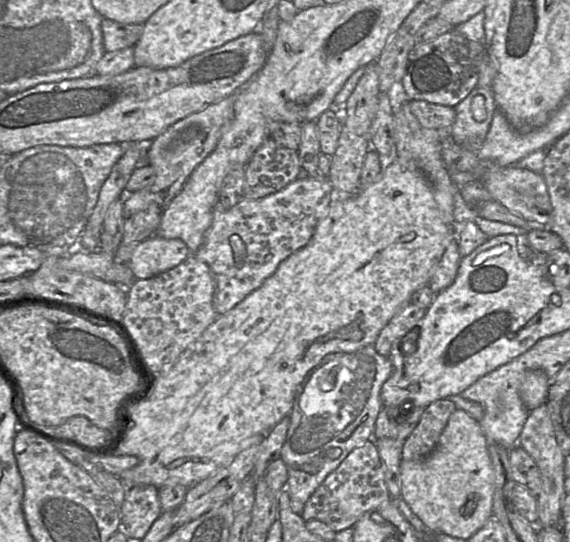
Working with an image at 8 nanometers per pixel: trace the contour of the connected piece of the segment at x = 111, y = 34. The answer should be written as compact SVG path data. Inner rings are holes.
M103 19L101 30L105 52L134 47L142 35L143 29L144 25L141 23L120 23Z

